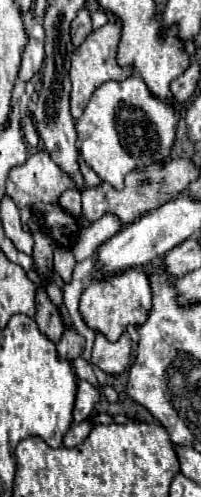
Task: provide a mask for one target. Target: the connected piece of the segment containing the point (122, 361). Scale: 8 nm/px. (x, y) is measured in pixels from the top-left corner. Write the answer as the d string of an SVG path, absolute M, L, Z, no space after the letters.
M128 331L120 335L118 341L106 339L106 335L96 333L94 349L92 349L92 363L100 367L104 373L122 373L130 365L130 349L132 341Z

